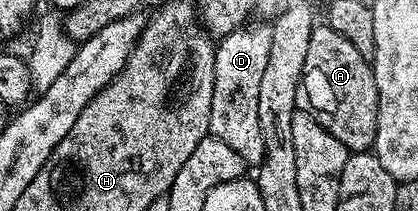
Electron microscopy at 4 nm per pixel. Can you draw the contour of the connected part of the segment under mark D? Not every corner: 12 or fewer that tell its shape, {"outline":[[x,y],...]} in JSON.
{"outline":[[272,26],[214,48],[209,134],[243,164],[266,154],[258,116]]}

